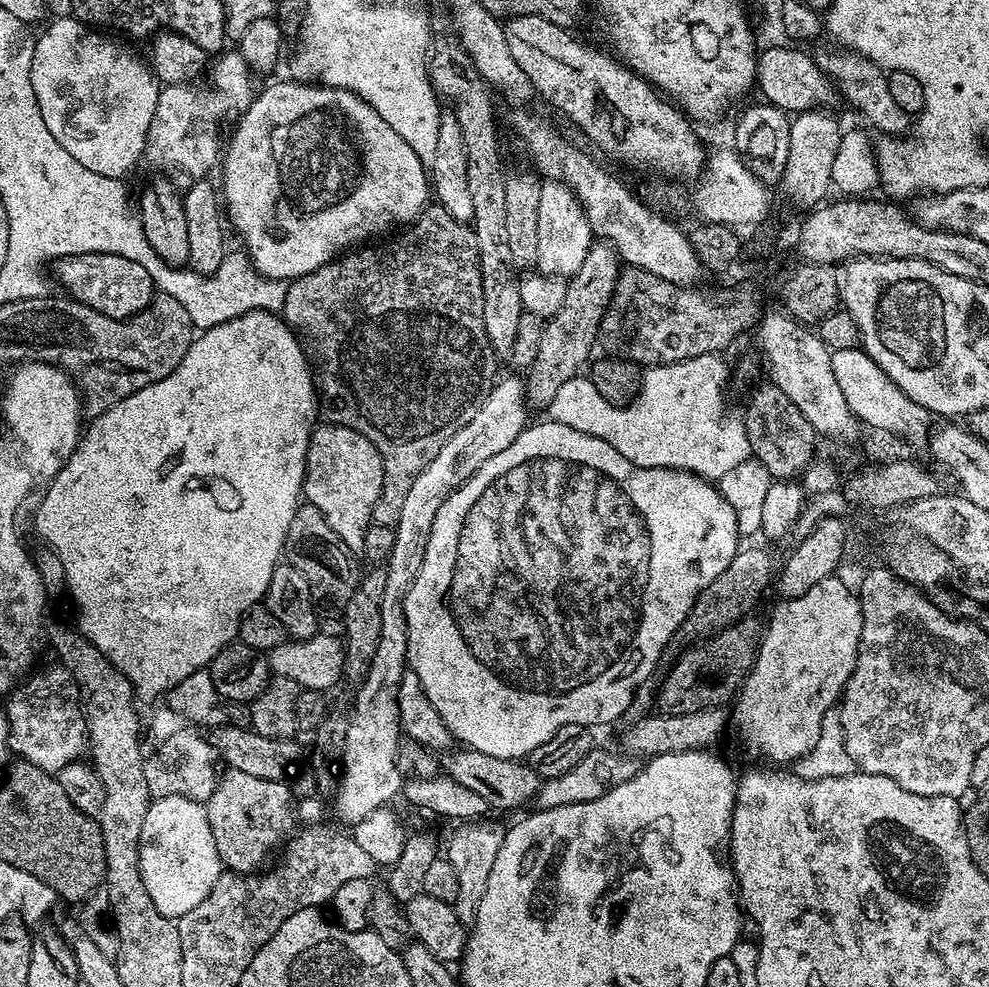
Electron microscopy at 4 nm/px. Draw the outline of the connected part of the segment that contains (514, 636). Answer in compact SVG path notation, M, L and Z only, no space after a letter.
M551 418L545 419L545 421L545 424L529 423L522 430L522 434L518 434L518 438L514 438L514 442L510 442L510 446L506 446L506 450L501 450L489 460L482 462L480 468L473 473L469 480L462 482L451 494L445 497L442 504L438 506L438 512L434 514L434 524L428 534L422 566L418 570L410 590L404 596L404 613L406 614L406 630L408 631L407 667L414 674L418 674L418 682L421 683L426 698L433 704L434 710L441 716L442 722L445 723L451 735L457 741L461 740L459 742L461 745L504 760L520 760L528 757L535 748L542 746L542 742L546 742L562 726L608 724L611 720L618 719L623 712L627 713L632 707L632 699L635 698L637 690L647 681L644 679L655 670L656 663L659 662L660 655L664 652L664 647L672 640L672 635L676 631L678 633L681 631L684 621L688 619L688 612L702 594L702 590L706 590L706 586L710 586L710 582L714 582L714 578L718 578L718 574L722 574L722 570L726 570L726 566L730 566L734 554L742 544L734 510L730 506L730 502L726 502L726 498L720 493L720 489L715 483L705 480L702 476L696 476L692 472L684 472L681 468L643 468L626 458L622 458L622 454L618 454L618 450L614 450L614 446L610 446L610 442L602 442L602 438L594 438L582 430L574 430L574 426L559 424L557 420Z

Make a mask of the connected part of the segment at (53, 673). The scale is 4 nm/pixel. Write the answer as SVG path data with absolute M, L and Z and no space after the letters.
M53 665L14 688L4 711L8 718L9 751L42 771L55 774L81 757L84 727L76 681L64 665Z

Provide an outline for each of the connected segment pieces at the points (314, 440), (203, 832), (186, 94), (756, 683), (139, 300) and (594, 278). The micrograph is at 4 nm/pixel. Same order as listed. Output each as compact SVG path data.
M320 422L313 427L312 434L308 437L308 453L304 462L302 496L307 503L322 510L322 518L326 518L326 522L330 522L330 530L334 530L334 534L338 534L338 538L342 538L342 542L347 548L363 549L366 530L372 523L374 502L378 502L382 490L383 477L382 454L378 454L378 450L370 442L370 438L358 434L358 430L350 430L341 424Z
M157 796L146 810L140 838L140 873L150 902L169 918L190 914L218 882L222 871L218 846L210 830L208 809L181 796Z
M224 50L211 61L212 86L195 88L192 82L166 84L159 89L154 116L150 119L147 144L143 159L156 167L155 171L166 174L177 189L189 188L194 182L205 179L208 171L217 167L222 156L222 136L220 123L228 115L239 113L247 108L254 95L253 73L248 63L241 58L239 51Z
M833 574L810 586L806 594L785 599L776 608L772 621L756 649L756 659L747 676L743 677L735 697L736 709L731 709L730 720L740 731L740 736L756 748L760 756L773 760L773 765L788 766L800 756L805 756L818 742L820 728L826 723L828 711L837 707L844 695L844 687L856 665L862 634L860 597Z
M82 254L81 256L64 256L55 261L56 280L65 288L71 299L106 314L106 318L130 320L147 308L154 295L154 285L150 274L138 262L114 254Z
M593 242L588 247L582 266L578 266L576 273L567 277L562 306L543 325L537 356L526 372L526 400L529 405L547 406L554 394L558 394L562 382L577 379L581 375L580 367L584 363L585 367L593 355L592 343L596 336L598 340L600 321L608 311L612 293L616 290L616 279L620 277L621 271L622 261L612 245L607 242Z

